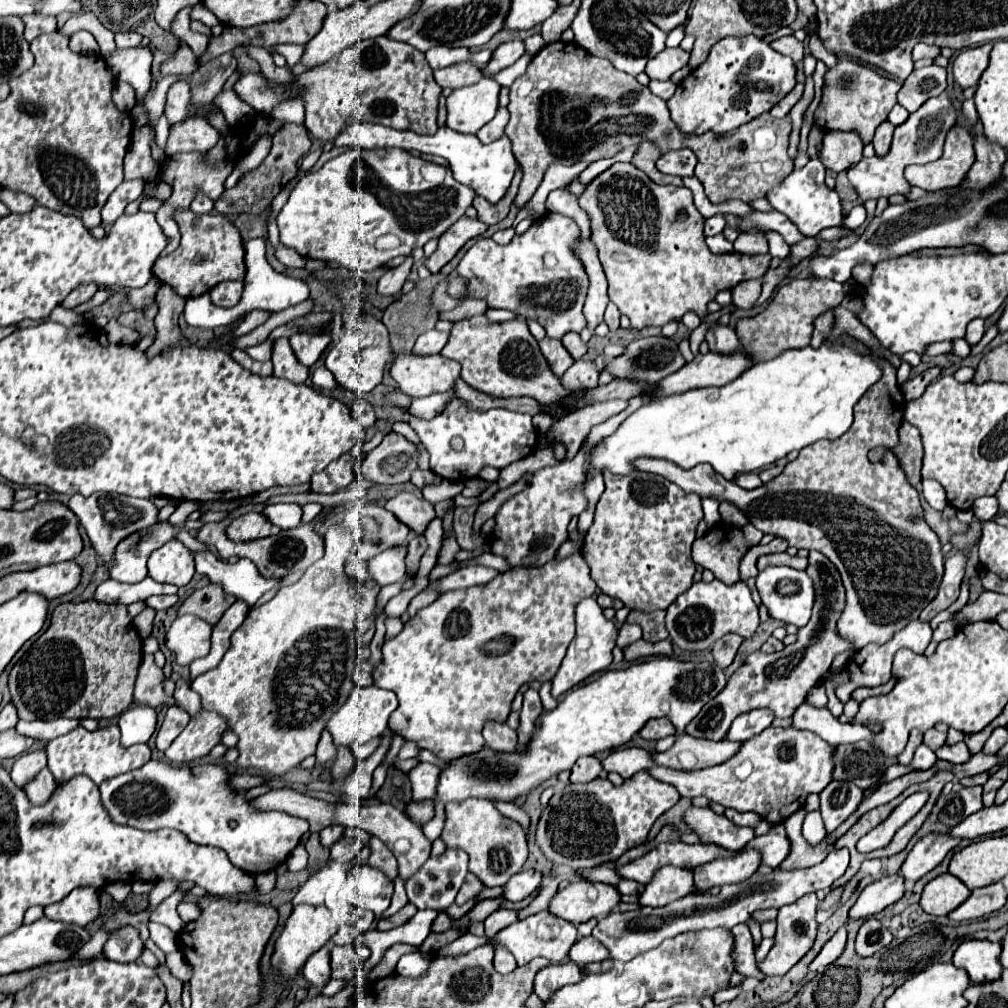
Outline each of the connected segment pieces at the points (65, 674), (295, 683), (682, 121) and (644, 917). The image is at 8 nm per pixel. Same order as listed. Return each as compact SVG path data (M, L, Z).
M88 599L88 601L78 601L78 603L60 603L50 617L50 627L46 629L46 633L42 637L38 637L38 641L34 643L32 651L28 651L10 671L10 679L8 679L8 687L12 693L12 703L18 709L18 717L32 721L32 719L58 719L58 717L76 717L76 719L86 719L88 715L94 719L102 719L102 717L116 717L122 711L126 711L132 703L132 693L134 693L134 681L138 675L138 667L142 663L142 639L138 635L138 631L132 625L132 617L128 615L124 605L106 605L106 603L96 603L96 599Z
M330 527L324 535L324 557L316 561L292 585L280 587L264 605L250 607L246 621L232 633L230 649L216 669L198 675L192 689L202 697L202 705L228 719L230 729L238 735L240 757L238 771L258 769L268 775L282 775L296 767L304 757L316 751L320 733L328 715L334 715L354 689L358 633L356 633L356 589L348 587L344 563L358 537L350 529Z
M754 35L728 37L716 43L708 59L678 85L676 93L668 99L668 109L672 121L684 133L726 133L770 111L772 105L794 89L794 75L792 59L776 53L766 41Z
M834 849L826 855L826 859L814 867L808 869L794 869L794 871L772 871L770 875L758 875L754 873L750 879L738 883L738 885L724 885L718 895L686 895L678 901L672 901L664 907L642 907L640 911L614 911L598 925L594 927L592 935L610 951L612 959L618 961L630 961L636 955L650 951L658 947L664 939L676 937L678 933L686 931L700 931L710 927L734 927L738 923L746 923L750 915L758 909L770 909L770 907L782 907L788 903L794 903L806 893L814 893L818 889L828 889L836 879L844 875L850 861L848 849Z

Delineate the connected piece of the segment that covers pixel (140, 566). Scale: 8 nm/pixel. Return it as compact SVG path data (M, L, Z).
M170 521L156 525L152 531L138 531L128 535L116 545L114 563L108 569L108 577L122 583L138 583L148 575L146 561L150 553L172 539L180 529Z

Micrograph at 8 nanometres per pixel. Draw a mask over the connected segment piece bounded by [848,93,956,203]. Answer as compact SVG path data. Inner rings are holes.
M942 93L938 97L928 99L918 111L910 113L910 117L896 127L892 147L884 157L872 157L872 159L862 159L854 167L848 169L848 179L852 187L858 193L858 201L866 203L868 199L880 199L880 197L890 197L894 193L902 193L908 200L915 200L919 197L936 194L938 192L927 192L919 187L910 185L904 179L904 169L908 165L916 163L932 163L940 157L942 151L942 141L948 129L956 123L956 111L950 103L950 99Z

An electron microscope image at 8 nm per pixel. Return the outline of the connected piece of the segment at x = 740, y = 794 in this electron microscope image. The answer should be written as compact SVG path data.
M768 727L764 733L748 739L726 763L700 771L658 767L652 763L650 753L640 747L616 749L602 759L602 765L606 771L616 771L624 779L648 769L656 779L674 785L682 797L694 799L704 795L724 807L732 807L736 811L756 811L770 823L782 823L794 811L804 807L804 801L810 793L820 793L832 781L832 753L834 747L830 747L812 731L798 731L794 727Z

